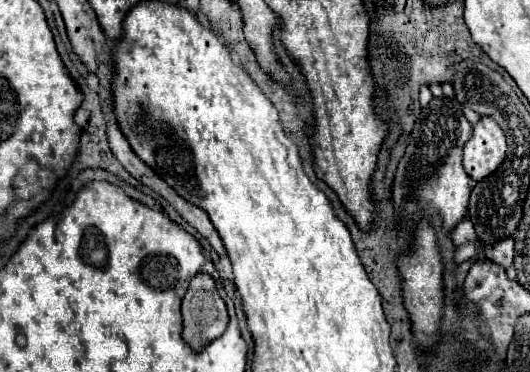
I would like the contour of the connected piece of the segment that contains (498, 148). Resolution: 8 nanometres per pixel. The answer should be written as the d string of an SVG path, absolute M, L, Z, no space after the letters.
M482 117L472 125L472 135L464 145L464 167L478 181L494 173L506 157L506 137L492 117Z

